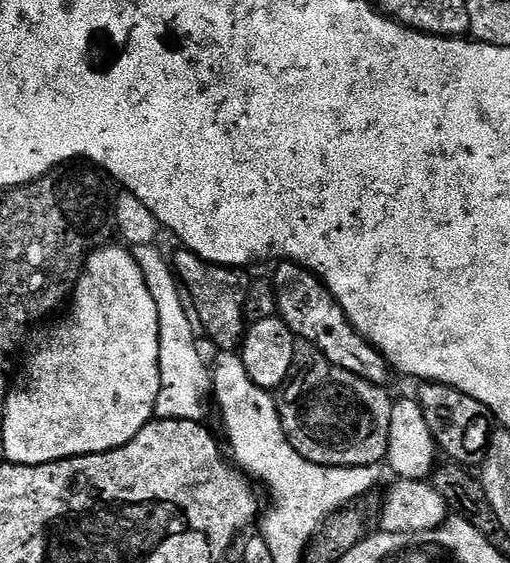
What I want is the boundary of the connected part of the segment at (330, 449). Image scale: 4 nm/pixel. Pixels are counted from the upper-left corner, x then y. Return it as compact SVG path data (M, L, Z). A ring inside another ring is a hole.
M300 341L295 347L295 369L278 399L281 424L287 438L302 458L318 466L378 466L389 448L389 424L393 420L393 398L378 382L370 382L345 368L337 368L315 346Z

